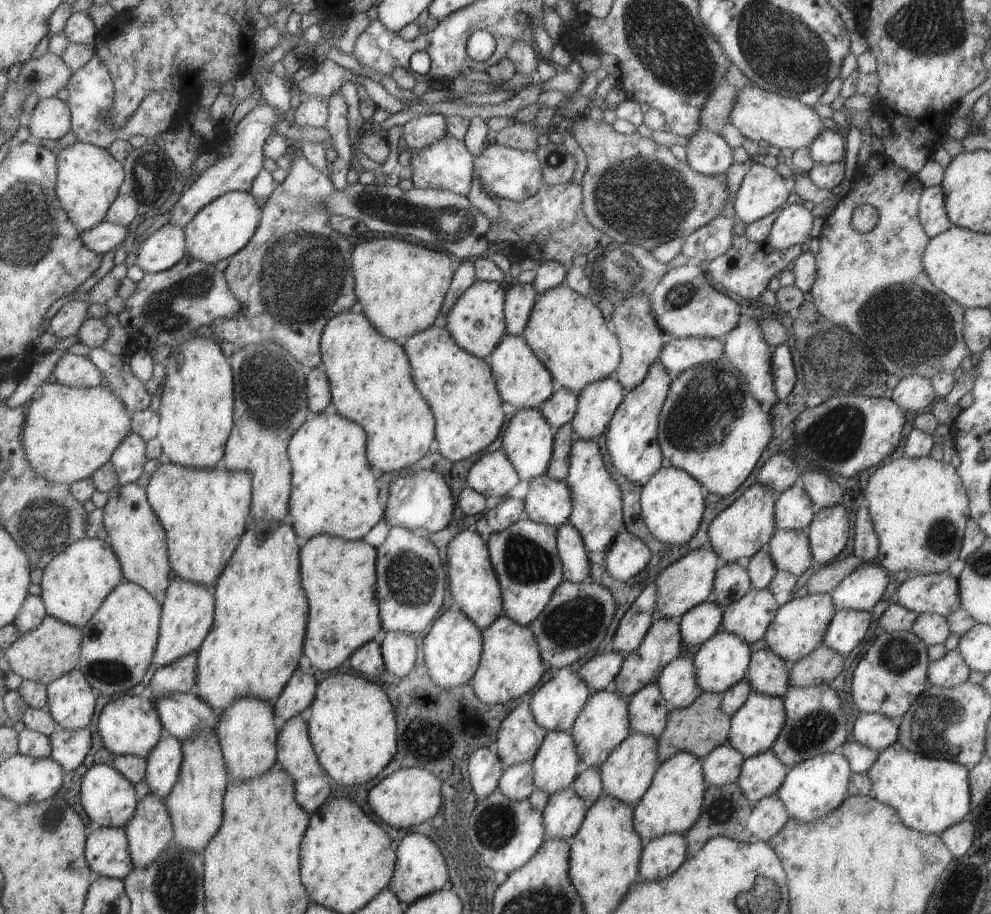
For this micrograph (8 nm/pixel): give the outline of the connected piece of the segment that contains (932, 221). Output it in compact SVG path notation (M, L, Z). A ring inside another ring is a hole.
M941 185L923 188L918 204L918 221L929 238L946 231L952 225L944 204Z

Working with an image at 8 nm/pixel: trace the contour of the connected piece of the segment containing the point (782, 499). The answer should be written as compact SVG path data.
M791 485L776 498L774 504L775 528L805 530L813 520L815 512L805 489Z

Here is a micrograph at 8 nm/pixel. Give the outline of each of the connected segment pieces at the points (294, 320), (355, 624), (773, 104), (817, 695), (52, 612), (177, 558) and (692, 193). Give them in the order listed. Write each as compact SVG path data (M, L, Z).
M298 144L291 146L292 159L285 178L276 183L266 203L261 208L257 228L249 242L236 253L231 254L224 274L230 293L239 303L238 311L230 317L212 320L212 338L218 343L231 342L234 350L261 341L279 343L304 370L318 368L324 370L320 359L320 336L325 323L338 312L347 310L356 301L354 278L350 268L351 238L341 236L326 222L329 215L320 204L335 188L327 172L320 171L300 154Z
M315 535L300 547L298 559L301 588L309 602L302 655L309 658L312 670L333 670L381 628L375 596L375 548L363 539L348 541L331 535Z
M751 82L736 88L734 101L728 112L728 122L737 128L744 138L757 140L765 146L789 148L791 151L811 144L815 135L823 128L820 119L812 107L763 90Z
M828 684L810 687L791 685L782 703L785 722L770 749L787 768L823 753L833 753L847 739L847 720L841 708L841 700Z
M85 537L71 543L45 565L40 580L40 597L49 616L81 628L111 589L123 580L119 561L109 543Z
M165 459L150 473L144 491L164 530L168 563L177 577L213 586L251 518L251 479L247 471L196 469Z
M588 116L578 117L578 119L571 120L569 123L561 125L561 127L566 126L566 131L571 134L573 138L577 141L577 144L581 147L581 150L586 156L586 169L582 174L582 181L580 182L582 188L582 209L585 218L589 221L589 224L597 230L604 232L611 241L616 243L631 243L632 245L637 245L645 250L651 251L659 244L664 242L669 242L672 238L676 236L687 236L691 231L703 226L710 222L712 218L721 216L721 210L725 206L725 200L729 196L729 188L727 187L727 181L725 173L719 173L713 176L705 176L696 170L693 170L686 160L678 160L669 151L669 147L663 145L658 145L654 141L648 139L647 137L642 137L638 133L618 133L609 123L605 121L593 121Z

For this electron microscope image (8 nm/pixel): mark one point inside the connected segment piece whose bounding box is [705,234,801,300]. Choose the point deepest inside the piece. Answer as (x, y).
(745, 268)

